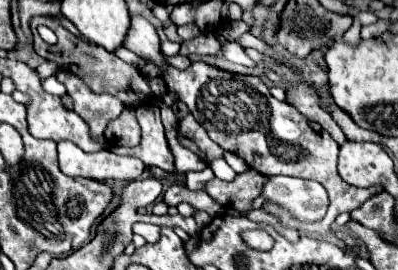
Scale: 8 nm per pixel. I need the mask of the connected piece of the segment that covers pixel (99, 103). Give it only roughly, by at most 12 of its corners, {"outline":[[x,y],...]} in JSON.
{"outline":[[57,69],[73,111],[107,149],[107,123],[125,105],[97,95],[73,73]]}

